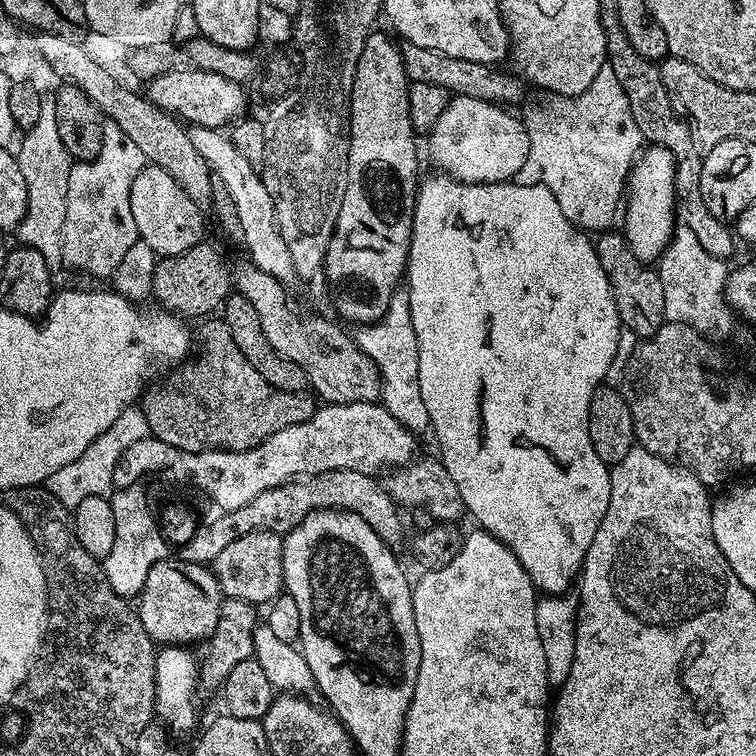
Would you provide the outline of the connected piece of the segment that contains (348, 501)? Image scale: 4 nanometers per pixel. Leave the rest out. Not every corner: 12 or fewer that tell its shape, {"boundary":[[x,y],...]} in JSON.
{"boundary":[[358,470],[297,478],[254,498],[248,524],[287,534],[309,512],[366,518],[399,549],[406,528],[387,487]]}

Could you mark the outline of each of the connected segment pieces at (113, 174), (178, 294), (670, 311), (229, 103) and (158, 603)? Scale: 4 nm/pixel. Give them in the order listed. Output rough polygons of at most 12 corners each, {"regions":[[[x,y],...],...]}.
{"regions":[[[105,123],[73,163],[63,267],[111,277],[140,239],[131,183],[142,150]],[[199,242],[157,259],[152,296],[208,318],[233,291],[232,268]],[[677,223],[658,261],[664,315],[733,335],[730,268]],[[191,66],[147,81],[155,108],[221,130],[247,113],[243,83]],[[150,566],[138,611],[157,645],[196,646],[225,599],[211,567]]]}

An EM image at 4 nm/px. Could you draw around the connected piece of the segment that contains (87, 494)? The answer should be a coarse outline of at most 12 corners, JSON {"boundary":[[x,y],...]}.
{"boundary":[[143,407],[122,410],[48,492],[69,510],[108,496],[114,470],[134,442],[149,439]]}

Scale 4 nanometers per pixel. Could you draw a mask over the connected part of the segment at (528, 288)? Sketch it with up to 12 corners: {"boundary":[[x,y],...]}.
{"boundary":[[425,175],[406,299],[467,515],[541,593],[622,331],[545,184]]}

